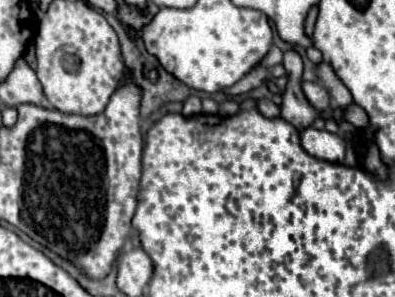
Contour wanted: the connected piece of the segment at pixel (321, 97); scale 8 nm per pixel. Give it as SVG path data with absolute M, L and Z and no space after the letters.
M303 81L301 87L303 87L305 97L309 99L309 103L311 103L317 111L325 111L325 109L329 107L329 103L331 103L331 95L329 95L329 91L327 91L323 85Z

